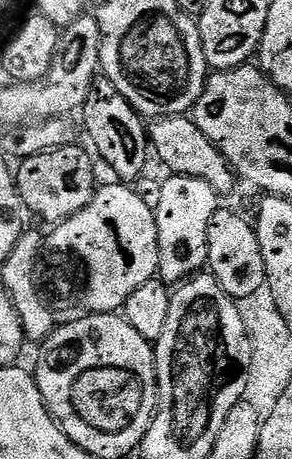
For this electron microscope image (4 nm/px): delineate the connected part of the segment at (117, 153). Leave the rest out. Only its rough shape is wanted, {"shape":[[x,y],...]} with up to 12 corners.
{"shape":[[106,78],[80,118],[97,156],[132,183],[150,156],[141,114]]}

